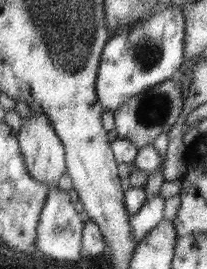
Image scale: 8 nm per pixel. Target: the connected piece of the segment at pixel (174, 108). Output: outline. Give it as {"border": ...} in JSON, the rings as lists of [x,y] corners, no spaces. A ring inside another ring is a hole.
{"border":[[[176,80],[162,82],[150,87],[143,94],[131,98],[114,112],[117,137],[132,141],[138,149],[153,145],[162,132],[170,132],[182,116],[185,98]]]}

